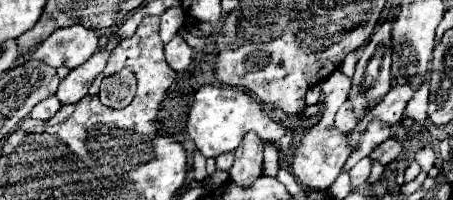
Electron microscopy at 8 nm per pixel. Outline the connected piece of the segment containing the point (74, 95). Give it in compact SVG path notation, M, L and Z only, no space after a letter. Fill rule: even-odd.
M110 37L106 47L98 47L94 51L94 55L86 63L82 63L76 69L72 69L68 73L68 77L60 81L60 87L56 91L56 97L60 99L60 103L64 103L64 105L66 103L76 103L76 101L80 101L88 93L92 81L106 67L108 57L112 55L112 51L114 51L114 47L118 43L120 43L120 37Z

